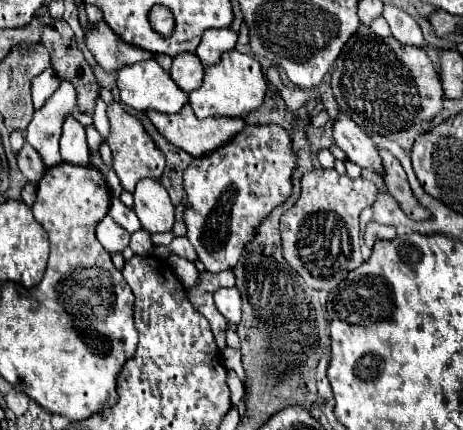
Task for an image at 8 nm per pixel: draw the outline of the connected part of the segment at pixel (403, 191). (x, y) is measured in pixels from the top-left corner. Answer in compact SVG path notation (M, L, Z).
M380 152L386 174L382 176L382 180L386 182L386 190L390 196L394 196L400 204L400 208L412 218L412 220L428 220L428 210L416 200L416 196L410 190L406 172L402 170L400 162L390 154L390 152Z

